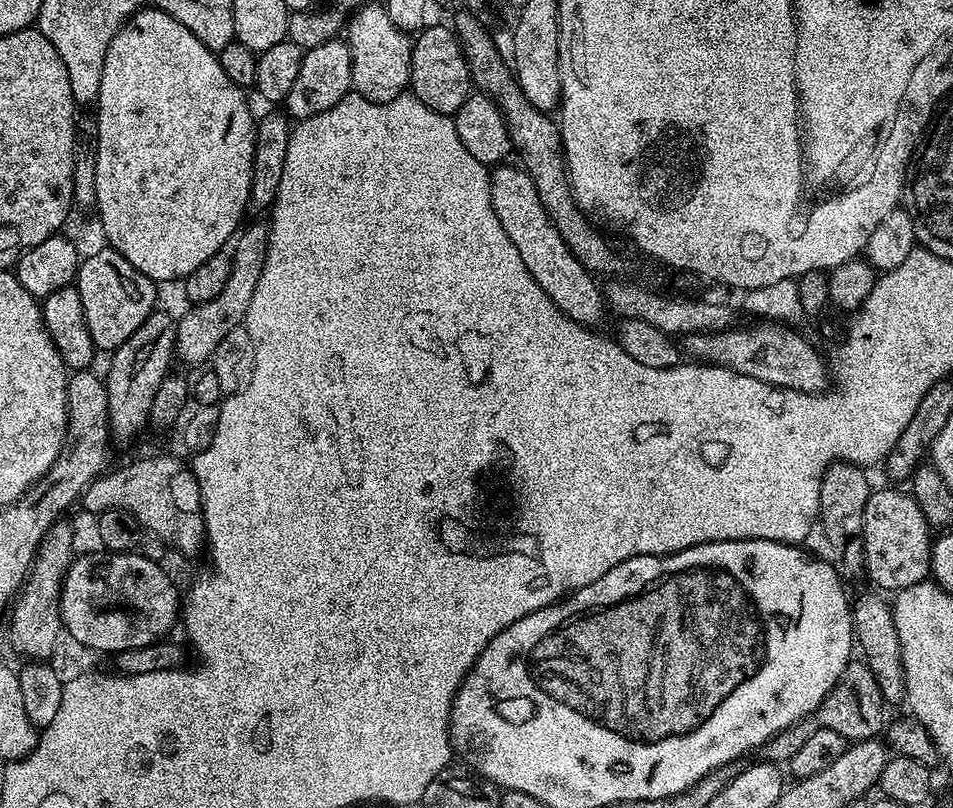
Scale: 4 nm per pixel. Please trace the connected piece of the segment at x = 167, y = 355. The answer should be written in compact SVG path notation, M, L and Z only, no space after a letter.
M153 310L122 342L122 346L111 353L108 364L108 376L104 380L106 398L108 399L108 426L113 437L120 440L132 440L143 428L149 427L148 415L150 406L154 406L154 394L158 394L158 386L170 374L168 368L174 364L176 351L176 326L177 321L171 320L161 310Z

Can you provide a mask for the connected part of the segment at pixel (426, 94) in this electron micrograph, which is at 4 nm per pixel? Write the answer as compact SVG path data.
M447 23L446 25L431 24L415 33L408 83L411 95L415 96L427 111L438 112L441 117L448 118L456 113L458 106L462 106L462 102L466 102L474 85L468 72L463 47L456 33Z

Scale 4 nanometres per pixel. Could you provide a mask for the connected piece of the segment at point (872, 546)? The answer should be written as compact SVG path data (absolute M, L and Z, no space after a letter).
M877 487L870 494L870 498L866 502L866 510L864 511L864 572L866 576L869 576L874 583L877 584L877 589L883 590L885 588L889 594L895 594L901 592L903 588L909 588L915 584L921 584L922 581L929 579L932 571L932 545L934 543L933 529L929 528L926 522L926 514L922 514L922 510L918 506L918 502L907 491L899 492L896 488L880 488Z

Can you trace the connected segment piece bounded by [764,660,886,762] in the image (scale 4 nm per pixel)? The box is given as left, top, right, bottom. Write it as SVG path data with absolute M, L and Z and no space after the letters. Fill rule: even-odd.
M862 660L849 661L846 670L835 684L834 690L816 708L815 713L769 740L764 748L764 754L767 754L765 757L772 762L791 760L806 739L820 728L833 730L834 733L843 736L844 740L853 743L875 739L883 733L886 726L884 708L886 709L883 696L877 688L877 680L871 674L868 665Z

